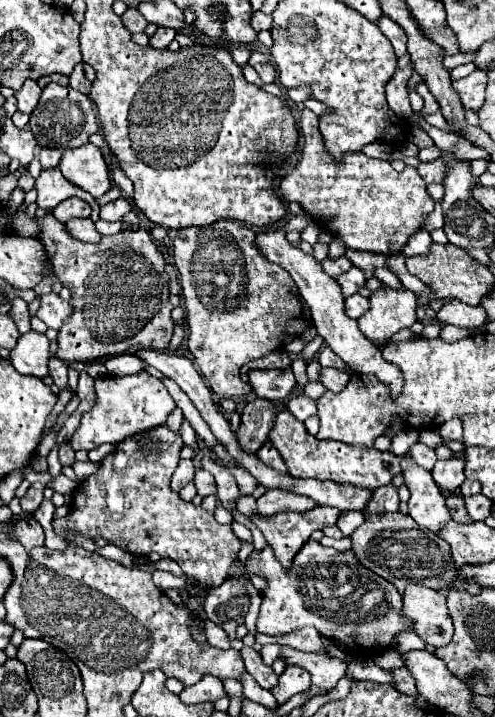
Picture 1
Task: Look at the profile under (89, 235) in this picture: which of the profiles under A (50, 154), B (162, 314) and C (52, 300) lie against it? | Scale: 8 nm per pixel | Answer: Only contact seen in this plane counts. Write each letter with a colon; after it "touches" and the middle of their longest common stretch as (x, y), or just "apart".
A: apart
B: touches (81, 239)
C: apart

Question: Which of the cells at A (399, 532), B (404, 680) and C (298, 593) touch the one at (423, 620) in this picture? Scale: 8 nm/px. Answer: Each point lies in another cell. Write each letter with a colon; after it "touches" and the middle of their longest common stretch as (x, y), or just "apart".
A: touches (423, 585)
B: apart
C: touches (405, 615)

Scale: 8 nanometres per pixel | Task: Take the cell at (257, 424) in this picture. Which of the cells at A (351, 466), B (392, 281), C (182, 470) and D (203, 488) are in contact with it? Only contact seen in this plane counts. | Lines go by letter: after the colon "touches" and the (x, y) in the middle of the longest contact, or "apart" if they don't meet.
A: touches (273, 425)
B: apart
C: apart
D: apart

